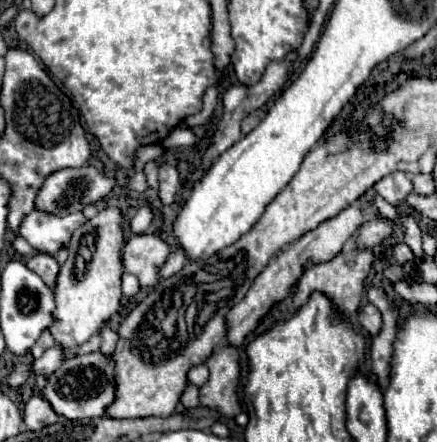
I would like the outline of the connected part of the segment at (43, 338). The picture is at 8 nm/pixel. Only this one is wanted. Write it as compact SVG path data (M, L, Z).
M43 330L43 334L39 336L39 340L33 344L33 348L31 348L31 356L33 358L39 358L47 348L51 348L51 346L55 346L55 340L51 338L51 334L49 334L49 330Z

